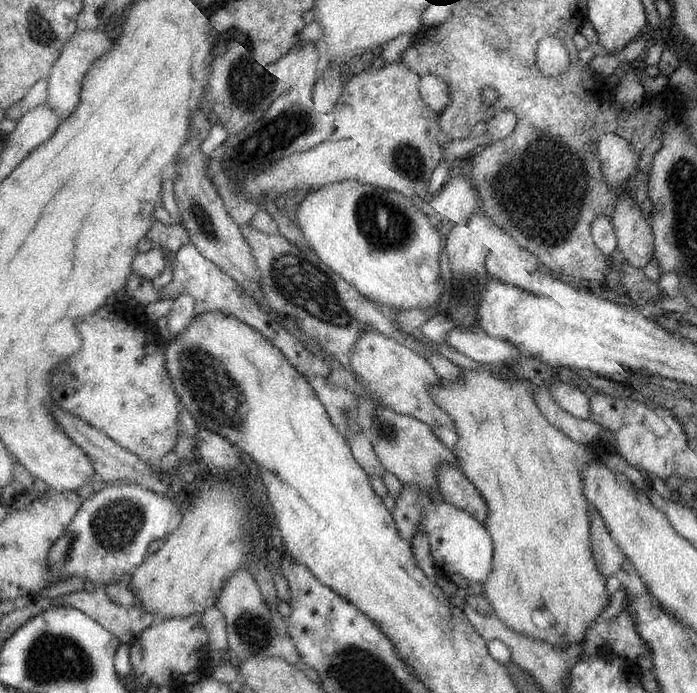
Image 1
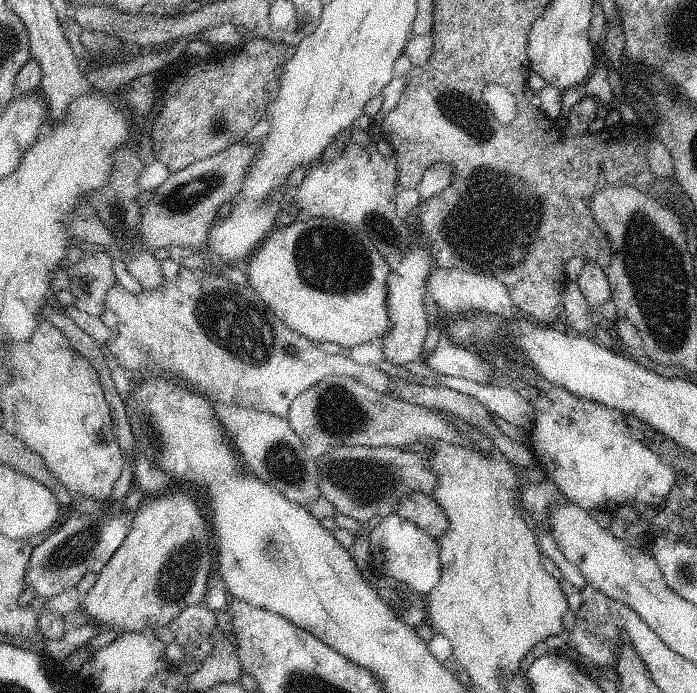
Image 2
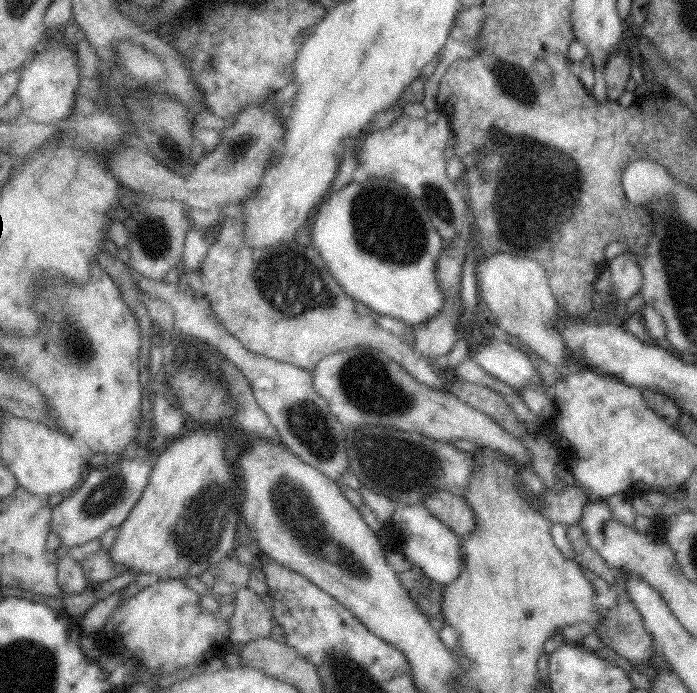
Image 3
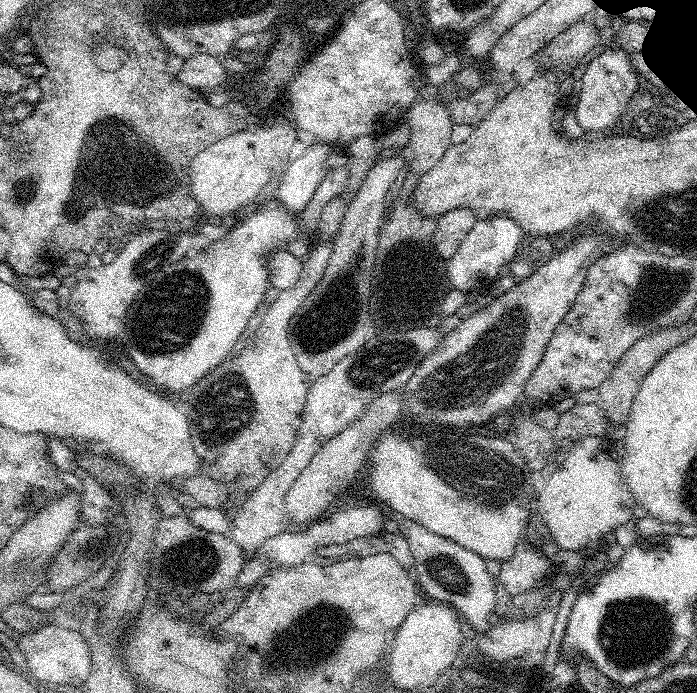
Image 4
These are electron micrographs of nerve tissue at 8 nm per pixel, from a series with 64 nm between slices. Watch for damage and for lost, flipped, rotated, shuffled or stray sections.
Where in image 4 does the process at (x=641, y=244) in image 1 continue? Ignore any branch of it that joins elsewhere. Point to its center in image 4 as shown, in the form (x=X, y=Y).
(x=205, y=71)

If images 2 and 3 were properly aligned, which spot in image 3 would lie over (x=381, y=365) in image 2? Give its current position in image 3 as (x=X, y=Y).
(x=419, y=343)

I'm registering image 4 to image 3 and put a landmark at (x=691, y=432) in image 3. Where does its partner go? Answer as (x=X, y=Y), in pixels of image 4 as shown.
(x=351, y=5)

